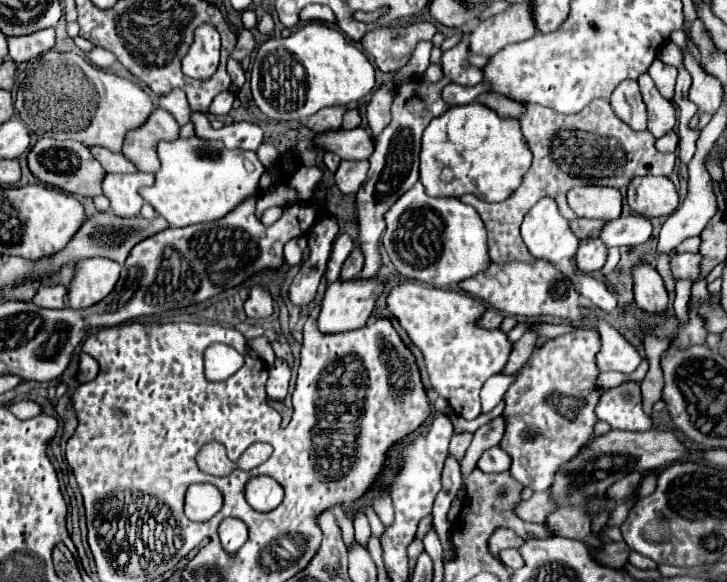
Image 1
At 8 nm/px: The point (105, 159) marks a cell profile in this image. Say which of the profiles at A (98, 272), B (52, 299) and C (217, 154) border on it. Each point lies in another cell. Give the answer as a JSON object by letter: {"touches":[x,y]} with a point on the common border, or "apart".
{"A":"apart","B":"apart","C":"apart"}

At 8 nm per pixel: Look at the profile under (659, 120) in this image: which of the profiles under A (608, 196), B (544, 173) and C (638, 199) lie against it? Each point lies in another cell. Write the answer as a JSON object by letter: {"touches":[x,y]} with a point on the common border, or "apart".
{"A":"apart","B":{"touches":[651,133]},"C":"apart"}

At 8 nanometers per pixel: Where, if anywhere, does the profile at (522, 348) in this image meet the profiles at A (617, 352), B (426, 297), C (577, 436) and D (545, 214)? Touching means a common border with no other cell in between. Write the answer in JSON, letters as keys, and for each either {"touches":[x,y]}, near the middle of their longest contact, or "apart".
{"A":"apart","B":{"touches":[507,358]},"C":{"touches":[527,360]},"D":"apart"}

